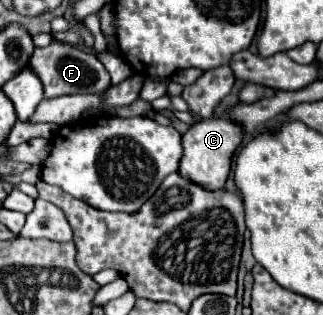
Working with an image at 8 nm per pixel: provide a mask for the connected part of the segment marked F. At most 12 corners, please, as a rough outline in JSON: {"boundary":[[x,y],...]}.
{"boundary":[[56,44],[28,66],[44,98],[94,94],[110,86],[96,56]]}

